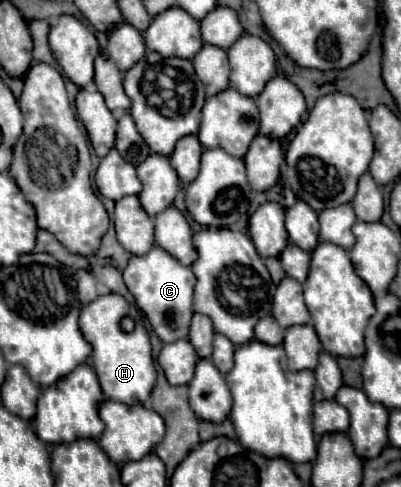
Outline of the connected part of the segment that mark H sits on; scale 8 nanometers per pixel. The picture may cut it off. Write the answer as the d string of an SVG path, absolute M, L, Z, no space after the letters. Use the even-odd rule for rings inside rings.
M108 293L82 307L80 331L84 333L86 341L92 345L92 367L98 375L106 399L120 401L124 405L144 403L150 397L152 387L156 383L156 369L154 369L152 347L148 341L148 333L144 329L142 313L138 313L138 309L134 309L118 293ZM126 317L134 321L132 331L126 331L122 327L122 321Z

